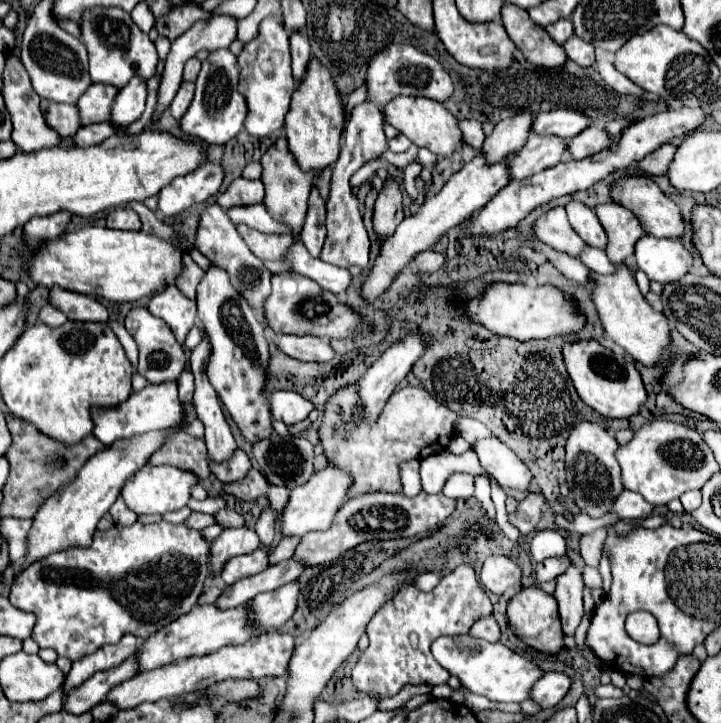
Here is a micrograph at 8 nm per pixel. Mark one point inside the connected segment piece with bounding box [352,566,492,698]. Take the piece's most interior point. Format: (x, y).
(401, 632)

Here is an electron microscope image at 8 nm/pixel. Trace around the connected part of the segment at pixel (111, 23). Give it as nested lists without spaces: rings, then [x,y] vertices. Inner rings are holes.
[[[94,8],[84,12],[82,22],[82,40],[90,56],[90,78],[92,82],[114,84],[122,88],[130,82],[132,76],[152,78],[156,74],[158,54],[150,38],[132,22],[130,14],[120,8]]]

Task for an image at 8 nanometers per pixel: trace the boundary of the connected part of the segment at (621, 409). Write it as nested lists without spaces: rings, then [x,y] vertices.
[[[598,340],[566,342],[562,346],[562,356],[578,396],[604,418],[628,418],[644,404],[646,390],[630,356],[624,354],[622,358],[616,358],[616,354],[604,348]]]

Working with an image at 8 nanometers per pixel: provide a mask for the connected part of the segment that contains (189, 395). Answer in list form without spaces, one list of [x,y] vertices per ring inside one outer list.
[[[184,370],[176,382],[178,382],[179,400],[182,403],[192,402],[195,386],[194,378],[192,378],[192,372],[190,372],[190,370]]]

